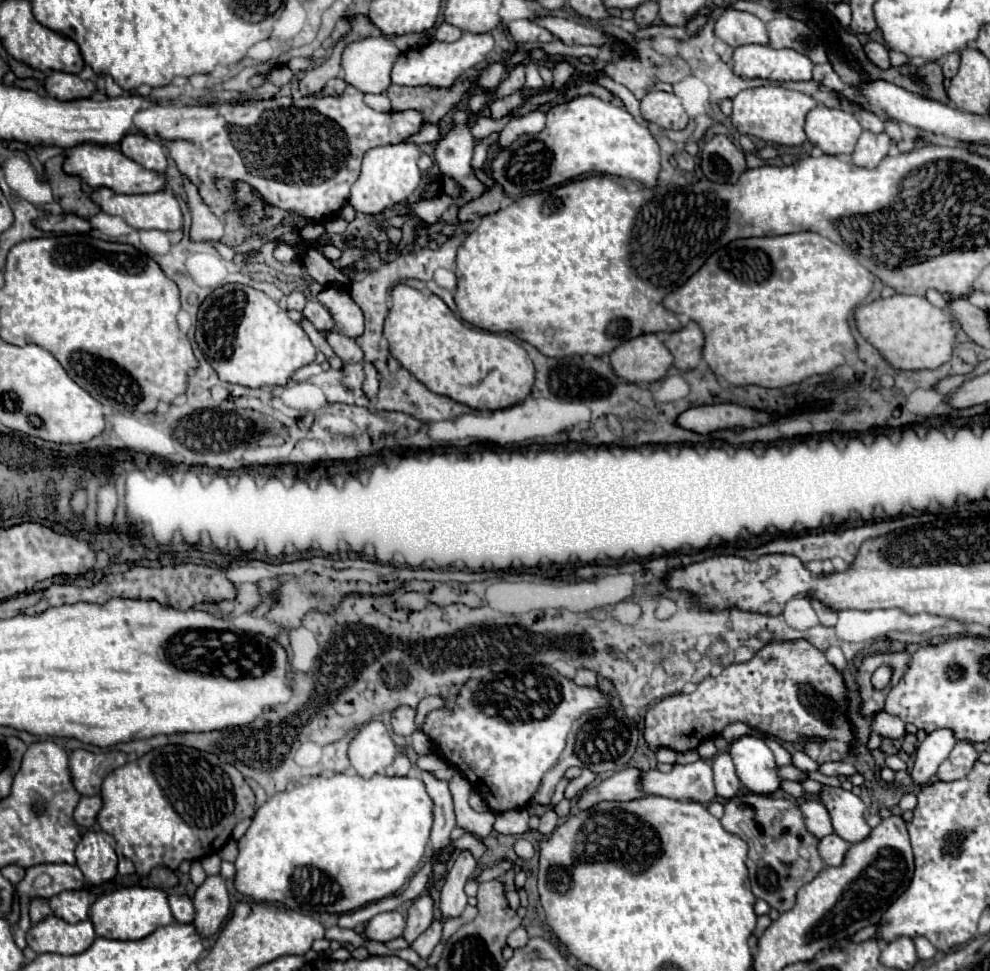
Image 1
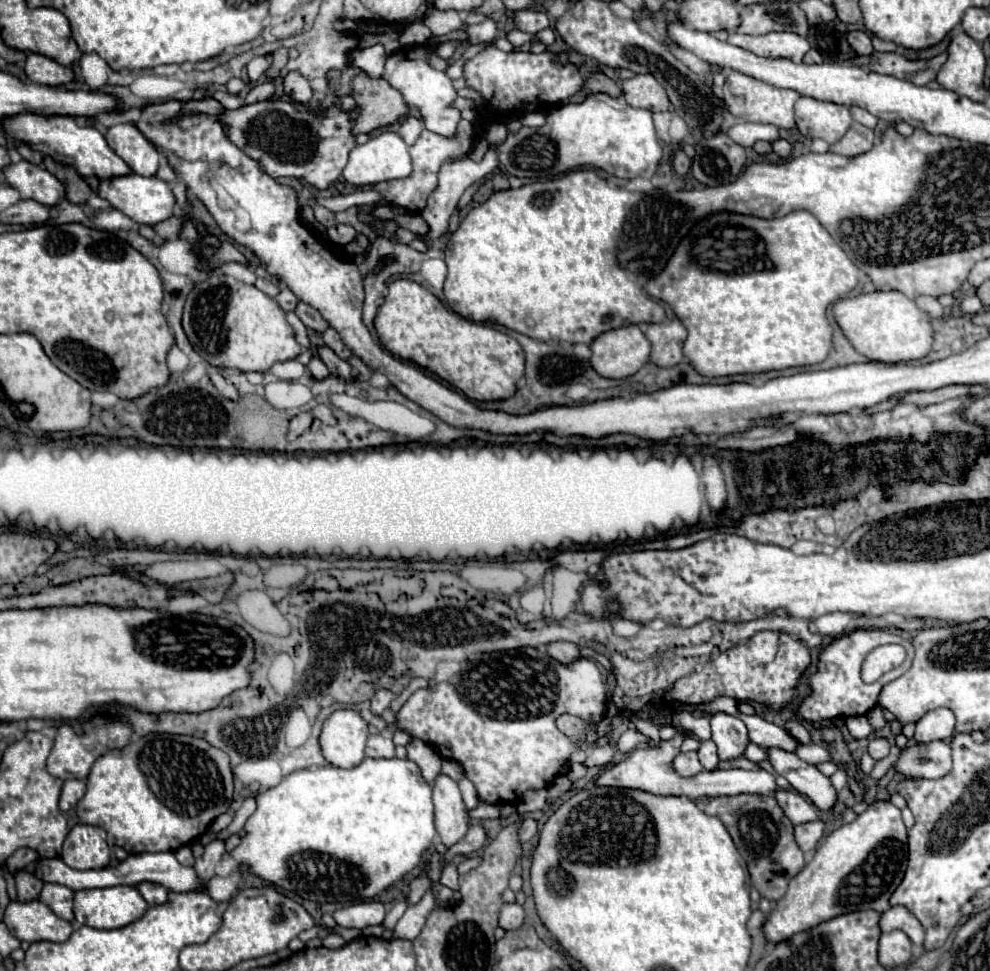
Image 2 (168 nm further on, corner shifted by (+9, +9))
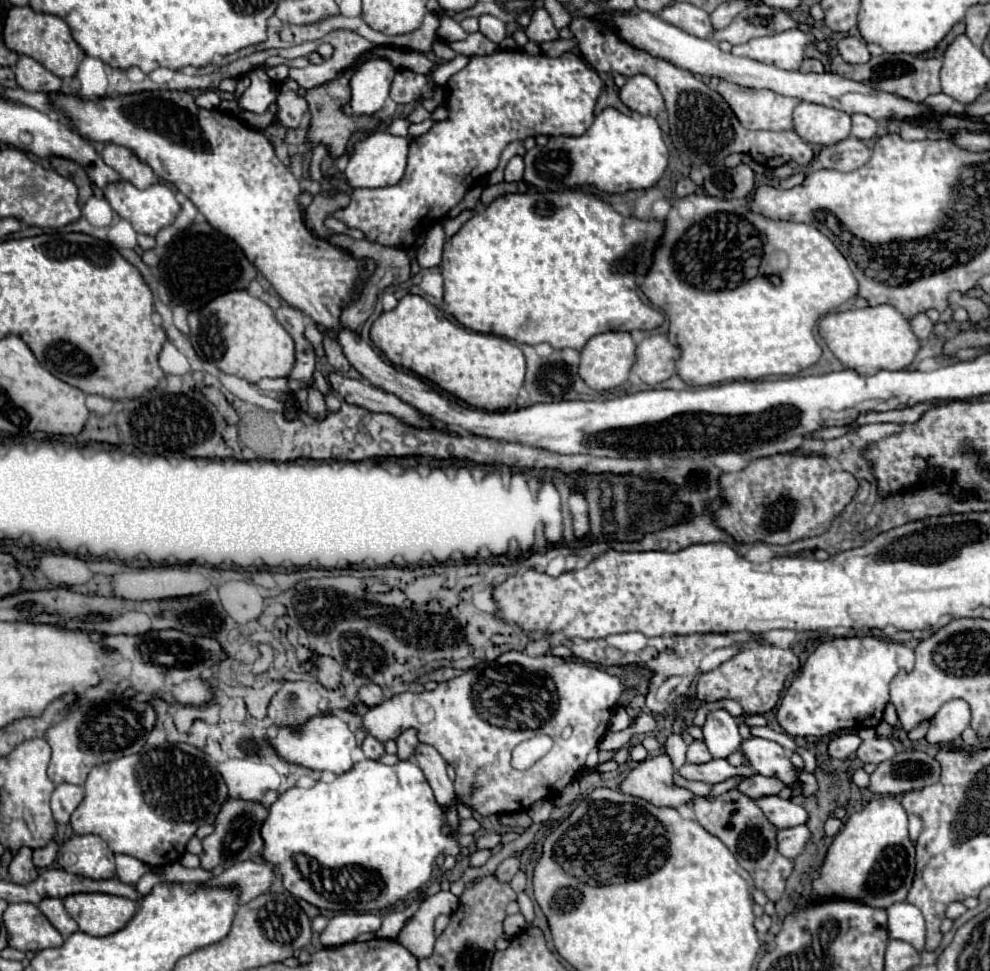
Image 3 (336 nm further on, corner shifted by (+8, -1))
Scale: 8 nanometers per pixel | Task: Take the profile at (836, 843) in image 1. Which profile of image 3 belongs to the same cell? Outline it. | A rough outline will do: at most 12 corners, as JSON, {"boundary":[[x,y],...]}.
{"boundary":[[805,825],[779,829],[781,855],[801,855],[811,831]]}

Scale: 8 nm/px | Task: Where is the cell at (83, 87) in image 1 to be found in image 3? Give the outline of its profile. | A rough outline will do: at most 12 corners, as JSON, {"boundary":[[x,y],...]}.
{"boundary":[[31,57],[15,65],[25,91],[59,93],[63,79]]}

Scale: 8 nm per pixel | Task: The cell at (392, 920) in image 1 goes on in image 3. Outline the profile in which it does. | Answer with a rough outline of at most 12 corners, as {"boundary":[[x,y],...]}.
{"boundary":[[373,913],[334,915],[321,933],[323,945],[351,943],[375,933],[382,919]]}

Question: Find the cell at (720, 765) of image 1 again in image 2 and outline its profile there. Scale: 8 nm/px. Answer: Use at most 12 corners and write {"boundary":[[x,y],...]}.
{"boundary":[[700,741],[698,759],[706,771],[718,765],[716,745]]}

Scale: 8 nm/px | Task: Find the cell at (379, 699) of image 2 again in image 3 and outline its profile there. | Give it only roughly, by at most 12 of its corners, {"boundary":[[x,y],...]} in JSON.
{"boundary":[[365,685],[359,701],[365,707],[377,707],[385,701],[381,687]]}

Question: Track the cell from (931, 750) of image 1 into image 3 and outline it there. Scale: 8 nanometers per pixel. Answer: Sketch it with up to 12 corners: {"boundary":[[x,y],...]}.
{"boundary":[[945,703],[929,721],[931,745],[953,745],[969,725],[969,705]]}

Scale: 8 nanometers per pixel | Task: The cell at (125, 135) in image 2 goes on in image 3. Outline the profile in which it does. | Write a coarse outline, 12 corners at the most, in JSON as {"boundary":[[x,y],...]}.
{"boundary":[[107,143],[101,157],[125,181],[147,189],[153,169],[131,149]]}

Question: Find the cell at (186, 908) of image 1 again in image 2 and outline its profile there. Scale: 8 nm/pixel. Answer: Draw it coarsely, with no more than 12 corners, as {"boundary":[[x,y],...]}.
{"boundary":[[138,883],[134,889],[148,905],[168,899],[168,889],[156,883]]}

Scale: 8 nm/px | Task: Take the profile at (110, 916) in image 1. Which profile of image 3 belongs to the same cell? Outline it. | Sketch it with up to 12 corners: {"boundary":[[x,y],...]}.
{"boundary":[[107,893],[65,897],[83,933],[121,931],[137,903]]}

